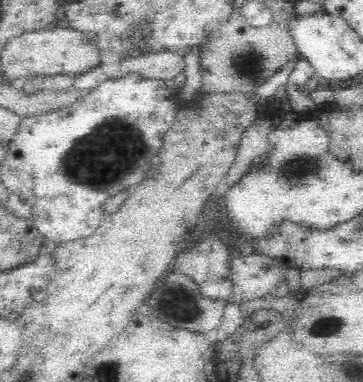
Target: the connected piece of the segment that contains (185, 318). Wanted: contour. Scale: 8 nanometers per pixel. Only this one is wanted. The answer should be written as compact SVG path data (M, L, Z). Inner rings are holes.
M173 268L158 279L149 291L146 301L151 305L151 313L159 319L175 327L206 333L221 323L225 306L230 302L229 299L211 298L203 294L201 286L191 276Z

